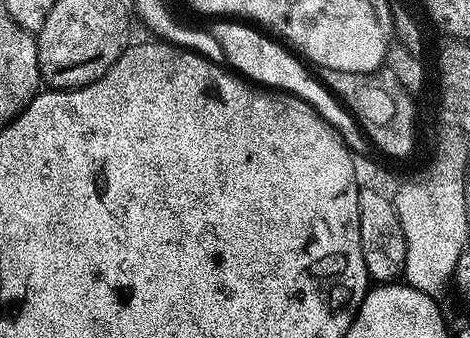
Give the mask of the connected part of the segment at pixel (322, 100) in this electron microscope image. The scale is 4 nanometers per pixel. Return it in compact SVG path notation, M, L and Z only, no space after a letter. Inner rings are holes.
M216 20L213 22L216 23L210 26L210 31L214 40L218 40L218 44L222 48L223 61L237 75L243 76L247 81L259 84L261 87L271 88L273 91L283 92L302 99L329 126L335 128L337 134L344 139L349 150L353 152L364 150L366 138L360 127L356 125L355 118L336 101L335 94L291 49L285 48L275 37L269 36L263 29L257 28L255 25L245 24L240 20Z

